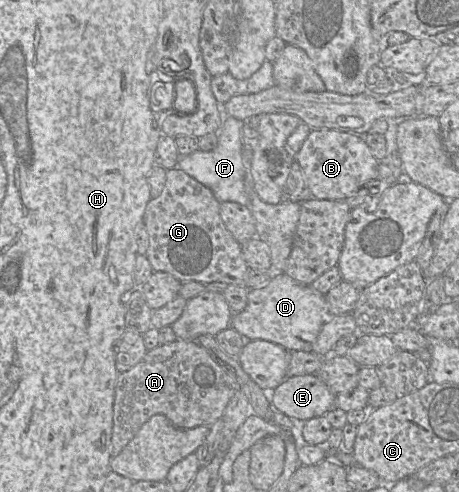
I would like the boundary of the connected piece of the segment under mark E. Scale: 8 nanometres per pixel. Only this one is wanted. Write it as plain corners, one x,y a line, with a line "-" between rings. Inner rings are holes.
314,373
286,378
271,392
271,405
303,421
325,416
334,408
336,395

